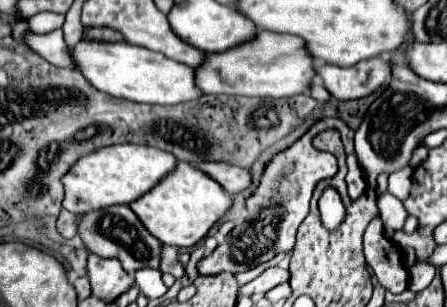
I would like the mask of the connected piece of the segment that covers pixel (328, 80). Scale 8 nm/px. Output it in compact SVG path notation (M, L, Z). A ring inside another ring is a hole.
M380 55L364 59L352 67L332 67L324 63L314 65L314 71L332 97L342 101L362 99L390 79L390 59L388 55Z

